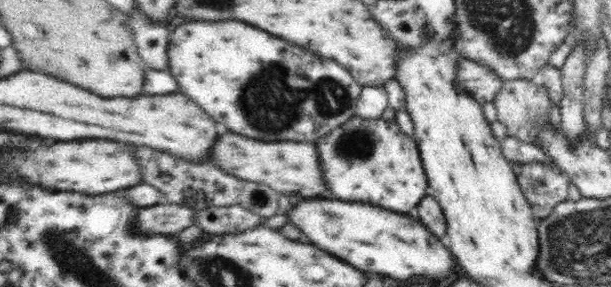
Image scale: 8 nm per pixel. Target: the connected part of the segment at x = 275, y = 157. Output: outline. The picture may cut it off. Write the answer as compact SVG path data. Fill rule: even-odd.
M225 132L213 144L211 160L242 182L267 184L277 192L299 192L305 199L309 196L323 197L325 192L317 152L311 142L259 142L241 134Z

